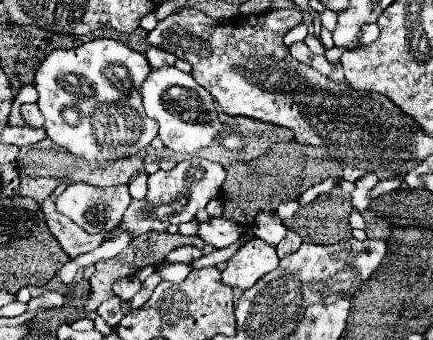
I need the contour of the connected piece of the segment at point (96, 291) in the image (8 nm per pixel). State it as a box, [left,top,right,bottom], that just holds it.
[85,231,213,313]

